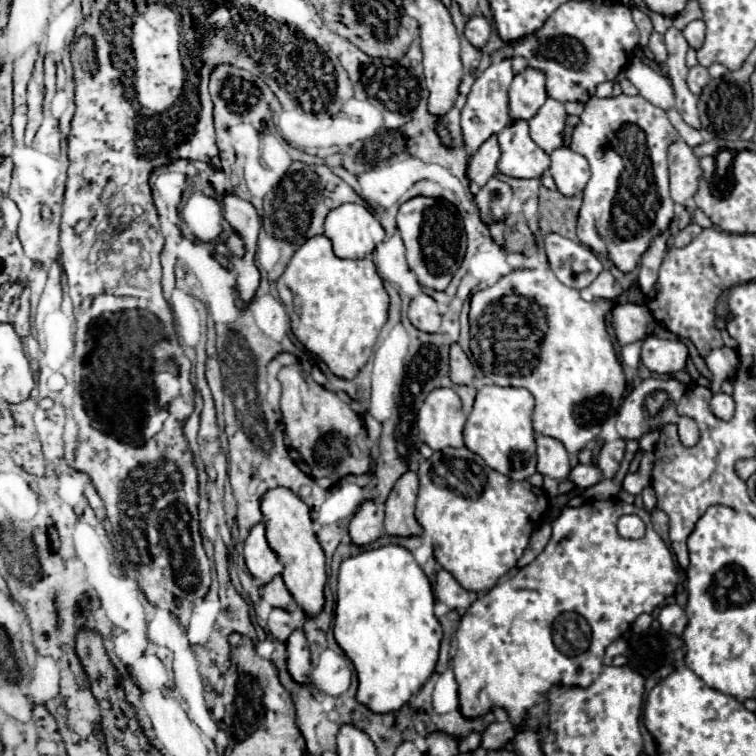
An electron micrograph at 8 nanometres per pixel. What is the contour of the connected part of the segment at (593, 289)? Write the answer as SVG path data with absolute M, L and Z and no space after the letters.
M603 271L587 289L583 289L585 299L611 299L621 295L621 287L617 285L611 271Z

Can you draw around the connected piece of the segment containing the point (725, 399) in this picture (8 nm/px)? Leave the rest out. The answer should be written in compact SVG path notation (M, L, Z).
M715 393L711 397L711 403L709 403L711 411L715 413L715 417L723 419L723 421L729 421L733 417L733 411L735 411L735 401L731 395L725 395L725 393Z

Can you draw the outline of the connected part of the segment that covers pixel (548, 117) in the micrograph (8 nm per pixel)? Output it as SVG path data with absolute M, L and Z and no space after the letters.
M547 99L539 113L529 121L531 139L545 151L551 153L553 149L563 145L563 127L565 127L565 107L555 99Z

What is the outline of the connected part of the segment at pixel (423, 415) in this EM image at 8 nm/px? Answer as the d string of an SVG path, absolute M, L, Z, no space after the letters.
M433 389L417 415L419 439L433 451L463 447L465 421L467 415L461 409L461 401L455 389Z

